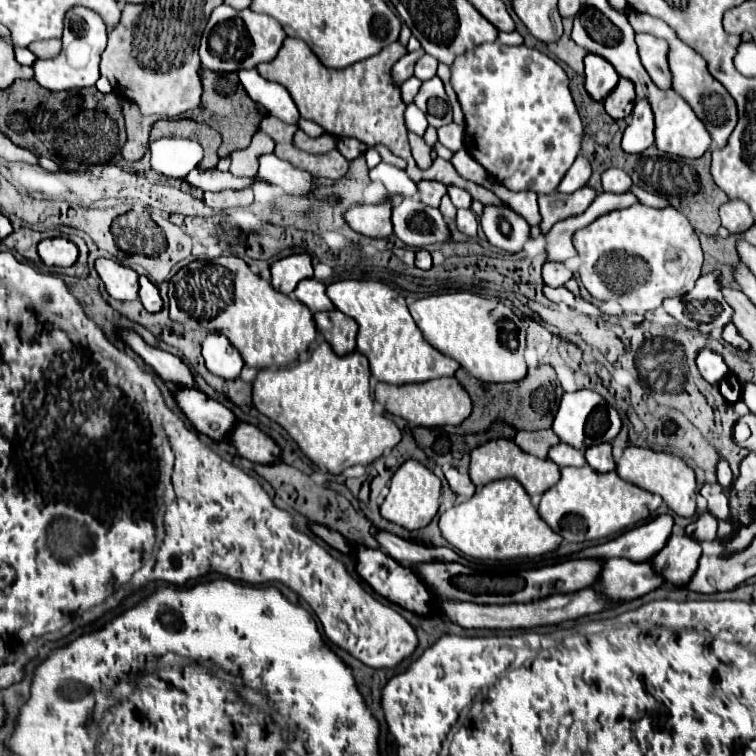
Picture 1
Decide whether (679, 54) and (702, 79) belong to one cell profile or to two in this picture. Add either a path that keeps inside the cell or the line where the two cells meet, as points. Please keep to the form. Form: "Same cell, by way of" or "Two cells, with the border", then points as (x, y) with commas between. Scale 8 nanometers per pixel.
Same cell, by way of (688, 71)

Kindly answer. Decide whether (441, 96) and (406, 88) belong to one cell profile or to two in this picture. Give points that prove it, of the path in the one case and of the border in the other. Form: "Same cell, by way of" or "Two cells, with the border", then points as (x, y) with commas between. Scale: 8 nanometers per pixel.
Two cells, with the border (413, 102), (413, 99), (415, 99), (415, 95), (419, 93), (419, 89), (421, 88), (423, 82)

